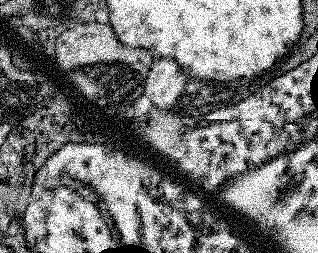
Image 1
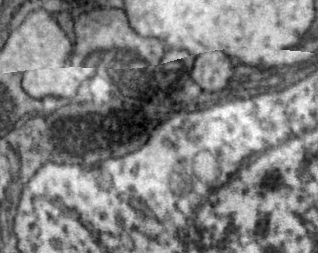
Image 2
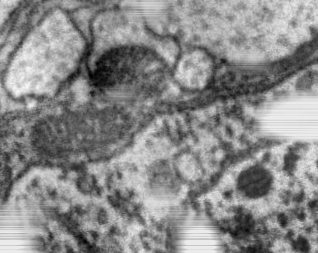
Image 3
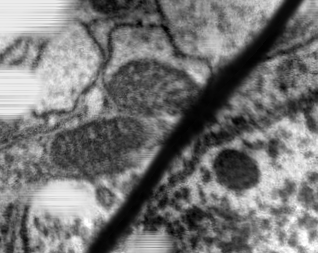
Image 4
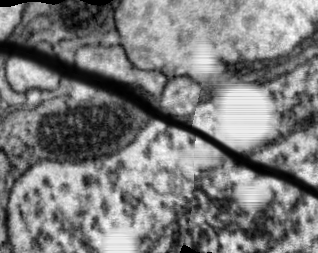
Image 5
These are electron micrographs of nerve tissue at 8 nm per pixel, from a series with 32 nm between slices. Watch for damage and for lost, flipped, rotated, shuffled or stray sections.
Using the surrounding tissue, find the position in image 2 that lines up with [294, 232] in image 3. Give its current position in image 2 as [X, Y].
[311, 231]

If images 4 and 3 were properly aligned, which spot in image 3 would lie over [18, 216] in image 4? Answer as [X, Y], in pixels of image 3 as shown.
[0, 203]

